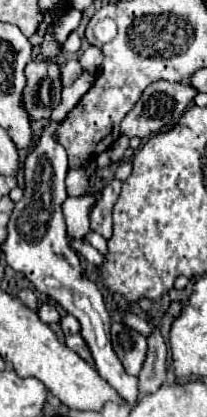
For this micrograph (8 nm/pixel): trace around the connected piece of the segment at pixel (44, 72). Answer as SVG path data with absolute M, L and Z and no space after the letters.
M31 60L25 66L25 90L21 96L23 108L27 110L29 118L43 120L49 118L53 108L61 102L61 78L59 66L49 60Z

